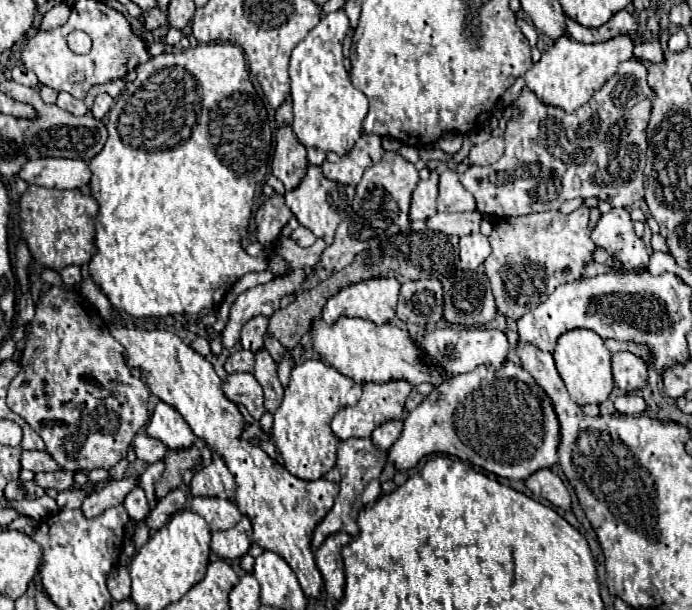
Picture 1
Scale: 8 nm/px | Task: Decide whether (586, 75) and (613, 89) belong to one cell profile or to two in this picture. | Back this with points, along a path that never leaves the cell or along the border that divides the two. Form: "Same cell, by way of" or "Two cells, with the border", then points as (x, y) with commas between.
Two cells, with the border (588, 103), (595, 94), (595, 91), (598, 91), (615, 75), (619, 63), (631, 59)

